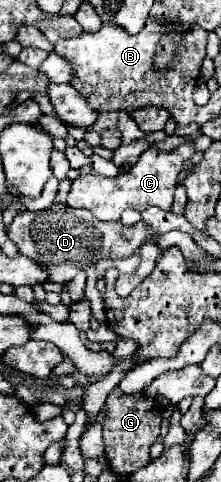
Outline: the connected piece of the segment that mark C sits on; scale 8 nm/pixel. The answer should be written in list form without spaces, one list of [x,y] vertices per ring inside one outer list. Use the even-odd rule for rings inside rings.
[[[180,145],[170,153],[164,153],[156,147],[150,147],[144,151],[138,159],[138,163],[128,171],[122,173],[116,179],[98,175],[98,173],[80,173],[70,187],[70,193],[66,197],[68,207],[82,207],[92,211],[92,215],[100,221],[118,221],[120,213],[124,209],[136,209],[144,211],[148,207],[160,207],[160,209],[170,209],[172,207],[172,193],[176,189],[176,177],[182,167],[182,159],[190,159],[194,153],[194,147]]]

